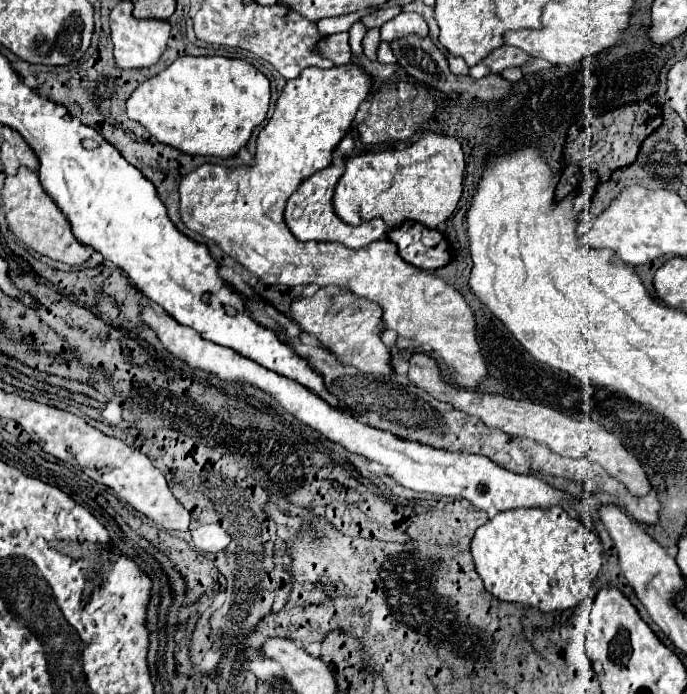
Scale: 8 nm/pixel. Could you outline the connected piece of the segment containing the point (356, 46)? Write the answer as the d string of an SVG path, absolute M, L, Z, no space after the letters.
M359 21L349 29L349 45L351 45L355 55L363 55L361 39L363 39L365 33L367 33L367 29L363 29L363 25Z

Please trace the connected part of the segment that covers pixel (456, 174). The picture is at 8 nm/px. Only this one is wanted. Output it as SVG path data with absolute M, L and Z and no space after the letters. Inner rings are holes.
M423 133L417 143L407 149L393 149L393 151L369 151L363 155L355 155L347 159L345 173L339 179L333 195L335 213L347 225L361 225L375 217L383 219L387 227L399 227L405 221L417 221L427 227L437 227L439 223L447 221L449 215L455 211L461 191L463 191L463 171L465 159L461 145L455 137L445 137L437 133Z

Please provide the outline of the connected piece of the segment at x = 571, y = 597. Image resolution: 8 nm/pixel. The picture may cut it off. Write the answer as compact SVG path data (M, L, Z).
M531 507L531 509L509 509L497 513L493 519L483 523L471 543L477 571L485 583L485 589L501 601L521 603L539 611L565 611L583 601L593 579L599 575L603 565L603 547L599 537L579 519L573 519L563 507Z

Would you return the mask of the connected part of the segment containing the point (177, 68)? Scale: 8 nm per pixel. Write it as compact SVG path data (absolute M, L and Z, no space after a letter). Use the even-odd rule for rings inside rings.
M179 57L127 99L127 117L141 123L153 139L187 155L235 157L269 111L269 79L243 59Z

